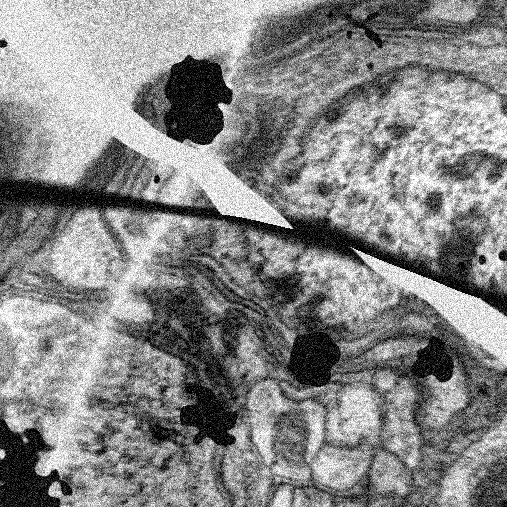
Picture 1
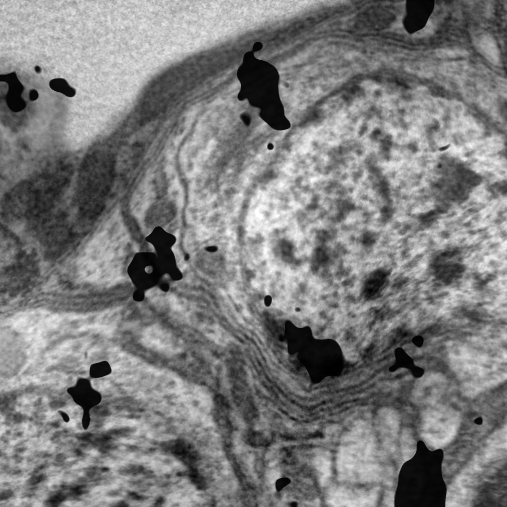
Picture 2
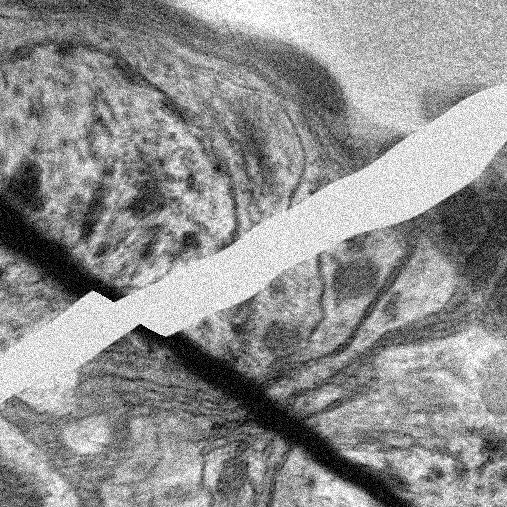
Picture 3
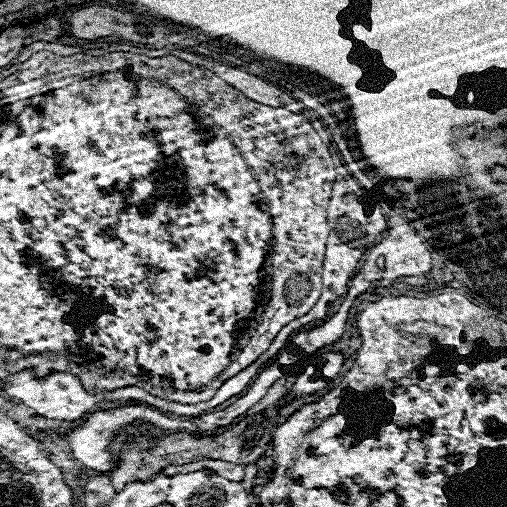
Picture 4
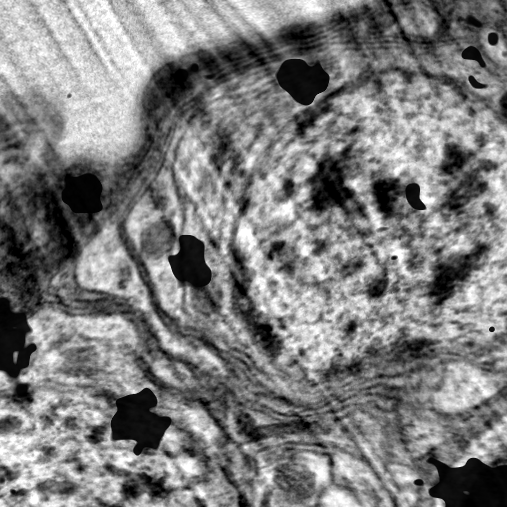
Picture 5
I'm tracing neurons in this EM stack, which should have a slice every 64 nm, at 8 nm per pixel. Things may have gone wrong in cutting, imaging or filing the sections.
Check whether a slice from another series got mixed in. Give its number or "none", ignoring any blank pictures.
none

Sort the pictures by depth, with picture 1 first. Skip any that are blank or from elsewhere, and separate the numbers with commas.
1, 2, 3, 5, 4

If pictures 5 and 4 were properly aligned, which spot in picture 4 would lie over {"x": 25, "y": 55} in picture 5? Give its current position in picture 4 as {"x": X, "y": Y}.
{"x": 483, "y": 60}

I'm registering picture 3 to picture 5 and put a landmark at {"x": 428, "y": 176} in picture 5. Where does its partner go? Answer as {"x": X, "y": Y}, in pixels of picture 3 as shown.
{"x": 54, "y": 209}

